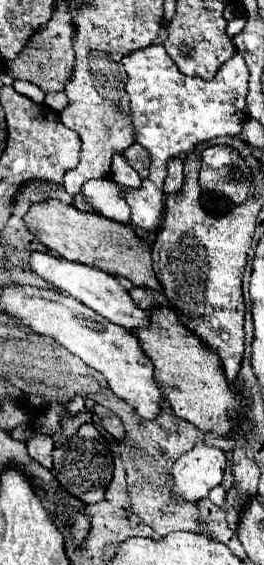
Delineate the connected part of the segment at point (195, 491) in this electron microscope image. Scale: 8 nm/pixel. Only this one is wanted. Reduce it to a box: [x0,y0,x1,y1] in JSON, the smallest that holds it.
[173,440,227,502]

